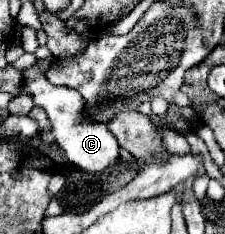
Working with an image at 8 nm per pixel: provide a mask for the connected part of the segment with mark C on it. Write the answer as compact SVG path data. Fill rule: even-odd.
M31 66L25 70L25 86L21 92L33 94L35 104L47 112L55 142L65 150L71 164L79 166L85 172L101 172L119 158L119 144L115 136L109 132L105 124L93 122L93 118L87 116L85 100L81 98L77 90L71 90L67 86L49 84L47 78L39 72L39 68Z

